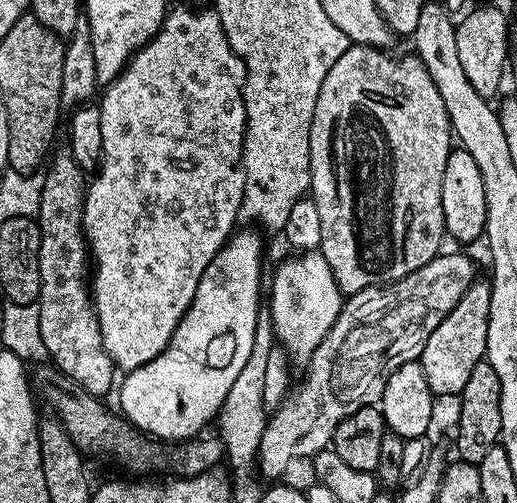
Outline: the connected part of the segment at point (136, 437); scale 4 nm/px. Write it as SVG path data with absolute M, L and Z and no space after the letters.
M46 367L39 368L36 372L34 369L29 379L38 399L42 403L44 400L51 407L48 409L59 417L69 438L73 438L73 442L80 450L104 448L113 459L120 460L131 472L171 472L167 474L196 476L202 472L208 472L211 468L220 467L224 463L225 451L218 435L204 435L202 438L192 438L186 442L156 442L152 437L132 428L122 415L102 408L99 405L102 403L96 397L90 396L86 390L77 387L58 368Z

